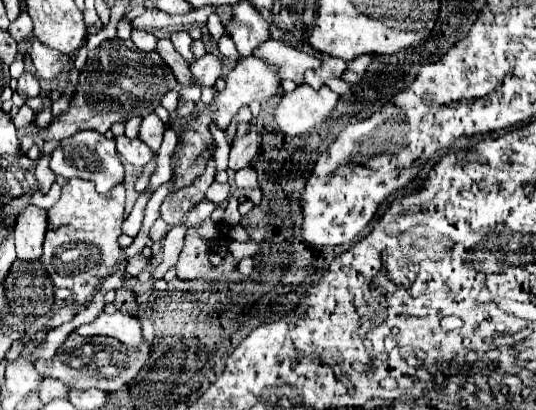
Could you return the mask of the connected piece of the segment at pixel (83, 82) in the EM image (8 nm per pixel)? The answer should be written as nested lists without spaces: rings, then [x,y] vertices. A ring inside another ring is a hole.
[[[123,39],[103,41],[89,53],[87,67],[79,77],[73,105],[57,119],[53,119],[49,131],[43,135],[45,141],[65,139],[79,129],[95,129],[105,133],[113,123],[127,121],[131,117],[145,117],[159,105],[159,99],[177,85],[173,71],[163,63],[157,51],[147,53],[127,45]]]

